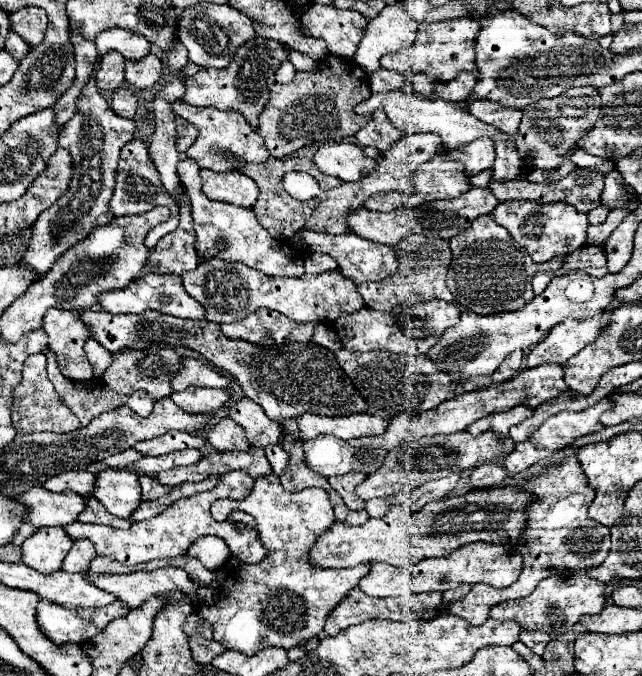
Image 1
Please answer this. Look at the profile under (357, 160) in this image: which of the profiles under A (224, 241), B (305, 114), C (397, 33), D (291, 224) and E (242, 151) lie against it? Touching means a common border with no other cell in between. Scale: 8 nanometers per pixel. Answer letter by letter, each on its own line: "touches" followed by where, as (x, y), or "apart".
A: apart
B: touches (331, 142)
C: apart
D: touches (326, 173)
E: apart

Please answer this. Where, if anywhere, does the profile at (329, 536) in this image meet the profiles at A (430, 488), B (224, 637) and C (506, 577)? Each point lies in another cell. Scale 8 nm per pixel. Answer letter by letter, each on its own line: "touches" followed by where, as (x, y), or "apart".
A: touches (433, 501)
B: touches (328, 567)
C: touches (442, 555)

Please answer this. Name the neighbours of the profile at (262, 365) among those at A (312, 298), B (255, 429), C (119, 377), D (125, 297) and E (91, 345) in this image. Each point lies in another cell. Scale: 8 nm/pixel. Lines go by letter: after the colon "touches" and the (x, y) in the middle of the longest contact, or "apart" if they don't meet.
A: touches (212, 321)
B: touches (264, 412)
C: touches (145, 347)
D: touches (155, 311)
E: touches (101, 344)

